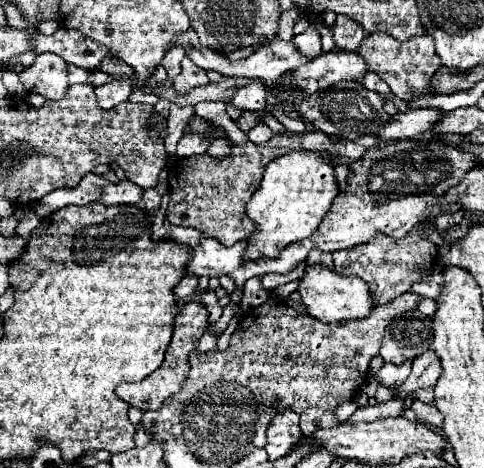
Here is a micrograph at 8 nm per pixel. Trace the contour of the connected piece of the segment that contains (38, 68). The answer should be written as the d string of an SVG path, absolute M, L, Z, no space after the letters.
M42 53L37 56L33 65L27 67L20 75L25 89L29 93L41 94L45 99L63 99L69 89L67 67L59 55Z

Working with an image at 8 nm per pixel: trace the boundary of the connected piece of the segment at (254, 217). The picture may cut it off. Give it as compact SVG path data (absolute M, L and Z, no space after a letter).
M289 151L273 159L267 169L259 189L245 203L245 211L255 225L255 231L247 237L245 261L273 259L287 245L305 239L317 231L321 219L333 205L339 187L333 173L333 163L325 155L309 151Z

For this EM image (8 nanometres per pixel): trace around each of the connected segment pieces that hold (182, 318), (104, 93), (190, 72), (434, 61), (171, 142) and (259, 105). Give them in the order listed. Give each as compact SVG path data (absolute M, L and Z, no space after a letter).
M201 301L185 303L179 309L179 313L175 315L173 337L171 337L171 343L169 343L169 347L165 351L165 361L161 363L161 367L153 375L145 377L139 383L121 383L115 389L117 397L127 401L131 407L139 407L141 411L161 409L163 401L169 399L173 393L177 393L181 389L181 383L187 379L187 373L189 373L189 353L191 353L191 349L197 349L197 343L199 343L201 335L205 333L207 325L209 325L207 319L209 319L209 311L207 311L207 307Z
M119 77L113 83L97 87L95 95L97 95L97 103L103 109L113 109L119 103L129 99L129 95L131 95L131 79L129 77Z
M183 57L183 69L181 69L181 75L177 79L173 79L173 85L179 93L189 93L193 87L197 85L205 85L209 79L207 79L207 73L205 69L197 67L189 57Z
M371 33L361 41L361 45L357 47L357 53L361 53L367 67L371 71L375 71L401 101L407 103L407 101L411 101L415 97L423 97L427 93L435 95L435 87L431 85L431 81L443 65L441 65L441 59L437 59L435 43L433 43L431 35L417 35L417 37L411 37L403 43L399 43L391 35Z
M177 105L171 107L169 121L167 121L167 131L169 131L169 135L167 135L167 141L165 141L165 149L167 149L169 155L175 151L175 145L177 145L177 141L181 139L183 131L185 131L185 127L187 127L187 123L191 121L193 115L195 115L193 107L177 107Z
M253 83L249 87L243 87L243 89L237 89L235 93L235 99L232 99L233 105L241 111L251 111L251 109L263 109L265 107L265 95L263 87L259 83Z

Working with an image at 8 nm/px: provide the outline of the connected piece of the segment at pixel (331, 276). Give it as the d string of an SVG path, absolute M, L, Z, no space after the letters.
M309 265L305 269L305 275L299 279L297 291L307 311L315 319L321 319L323 323L345 323L345 321L361 319L361 317L367 317L371 309L375 309L373 297L369 295L367 285L359 277L339 275L325 265Z

